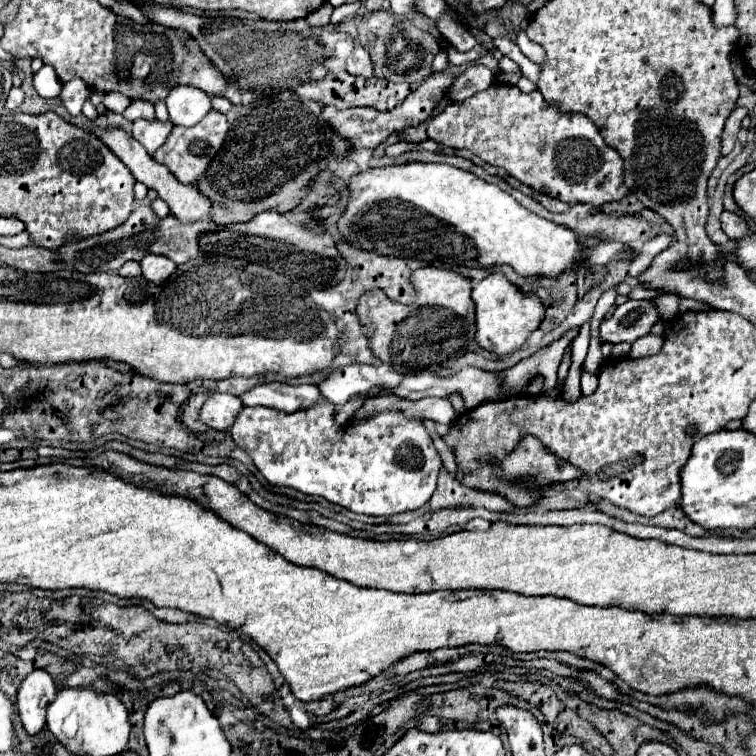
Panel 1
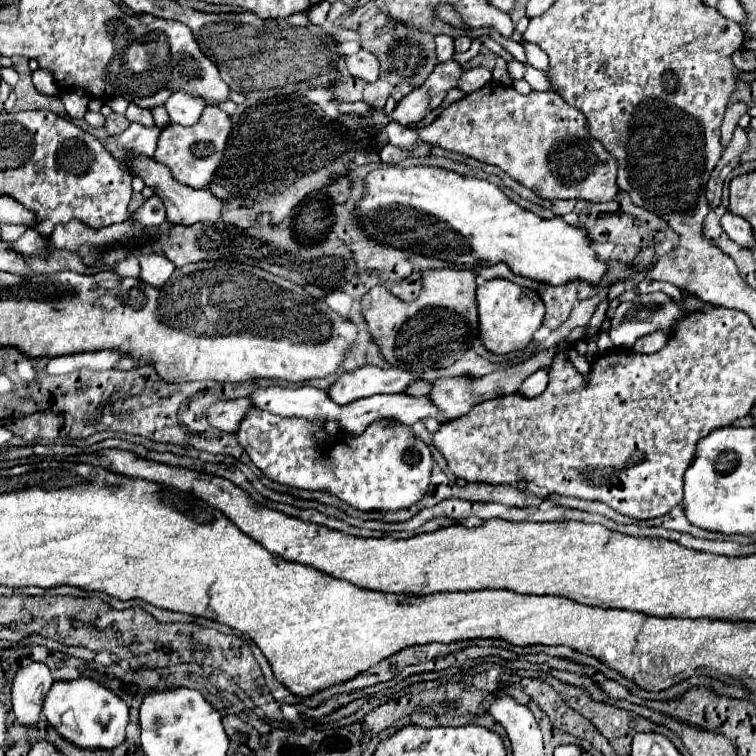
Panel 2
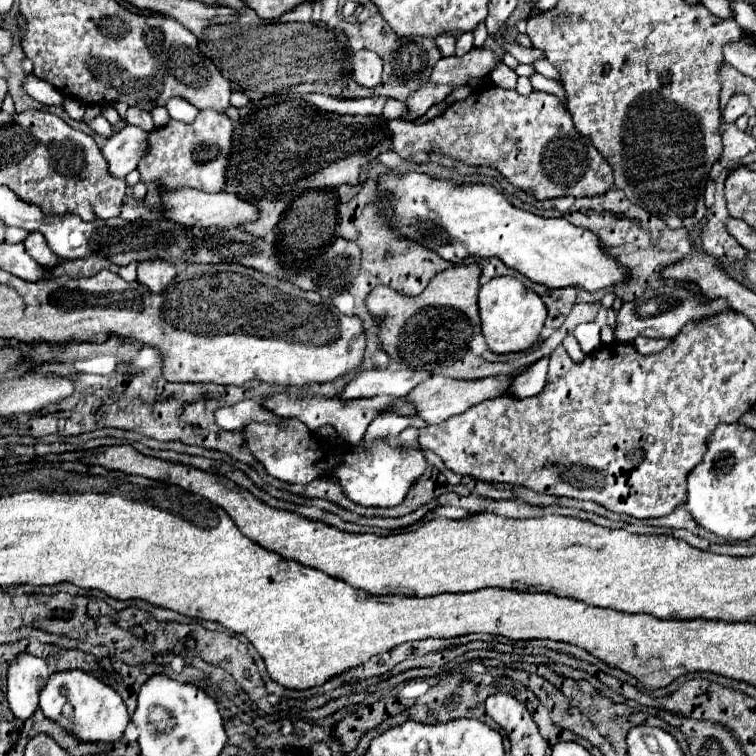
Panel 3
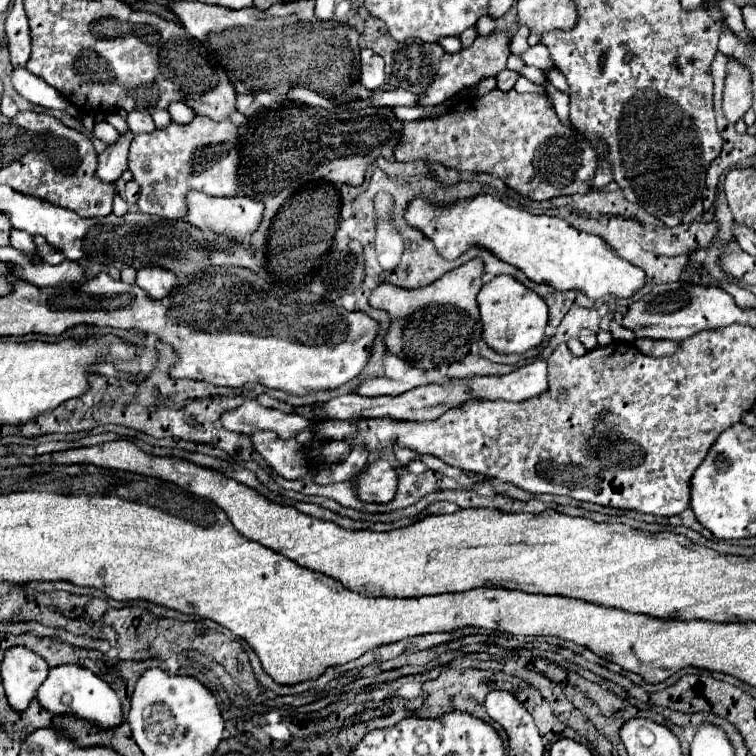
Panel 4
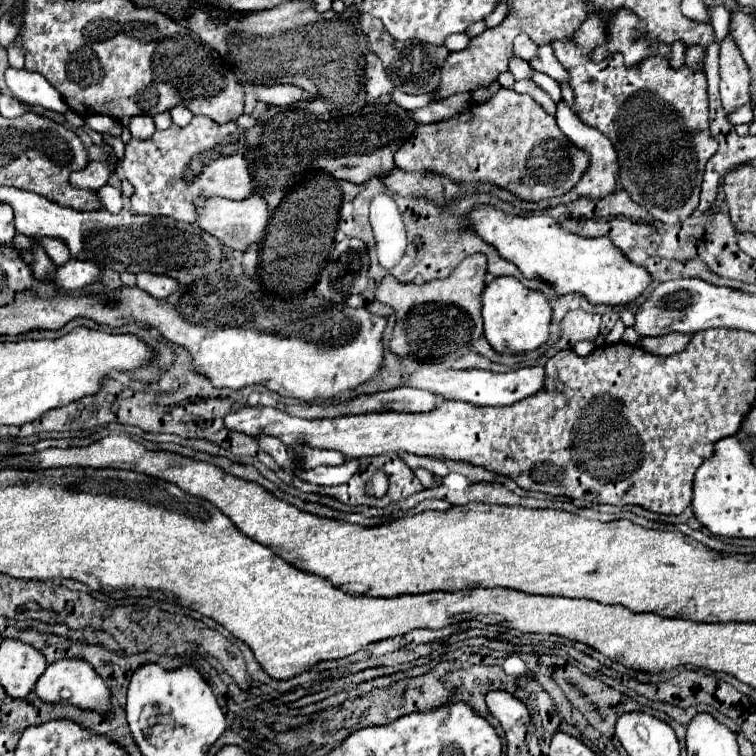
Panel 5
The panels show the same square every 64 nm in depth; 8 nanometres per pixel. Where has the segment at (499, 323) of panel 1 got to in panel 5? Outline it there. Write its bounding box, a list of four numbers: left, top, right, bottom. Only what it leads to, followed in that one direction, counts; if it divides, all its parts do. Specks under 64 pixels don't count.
[482,278,552,354]

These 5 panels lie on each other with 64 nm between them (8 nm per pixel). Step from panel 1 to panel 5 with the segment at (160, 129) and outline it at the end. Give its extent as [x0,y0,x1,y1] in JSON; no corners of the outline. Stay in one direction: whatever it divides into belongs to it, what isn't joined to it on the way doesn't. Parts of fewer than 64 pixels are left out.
[72,160,118,188]

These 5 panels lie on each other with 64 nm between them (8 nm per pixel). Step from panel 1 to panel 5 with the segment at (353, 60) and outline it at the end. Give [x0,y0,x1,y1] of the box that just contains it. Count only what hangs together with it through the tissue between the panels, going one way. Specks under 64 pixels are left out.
[364,52,394,98]

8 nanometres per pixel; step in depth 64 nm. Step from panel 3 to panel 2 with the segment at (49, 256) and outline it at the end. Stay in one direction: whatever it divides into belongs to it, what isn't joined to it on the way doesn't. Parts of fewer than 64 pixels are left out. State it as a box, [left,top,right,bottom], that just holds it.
[10,228,48,256]

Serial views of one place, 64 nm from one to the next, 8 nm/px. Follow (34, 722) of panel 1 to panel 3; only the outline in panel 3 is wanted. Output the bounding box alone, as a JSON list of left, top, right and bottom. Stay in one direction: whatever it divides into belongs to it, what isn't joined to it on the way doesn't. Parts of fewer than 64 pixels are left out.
[8,654,50,720]

